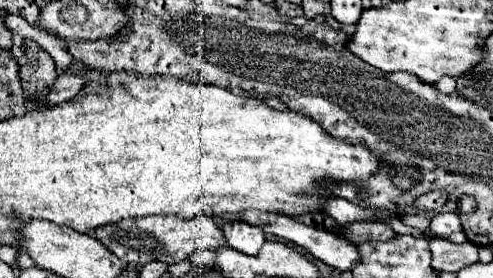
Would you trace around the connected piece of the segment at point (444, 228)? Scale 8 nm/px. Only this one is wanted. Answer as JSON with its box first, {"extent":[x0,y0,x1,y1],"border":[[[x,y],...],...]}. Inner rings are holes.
{"extent":[430,213,462,235],"border":[[[438,213],[434,219],[432,219],[432,225],[430,229],[438,235],[452,235],[456,231],[462,231],[460,227],[460,219],[454,215],[454,213]]]}

